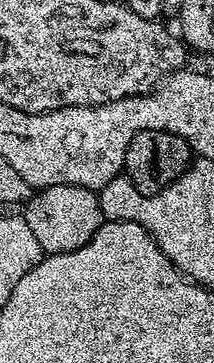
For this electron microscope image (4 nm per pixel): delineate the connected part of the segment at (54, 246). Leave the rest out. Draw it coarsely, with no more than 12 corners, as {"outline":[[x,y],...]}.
{"outline":[[45,187],[23,216],[47,255],[79,249],[104,222],[98,194]]}

